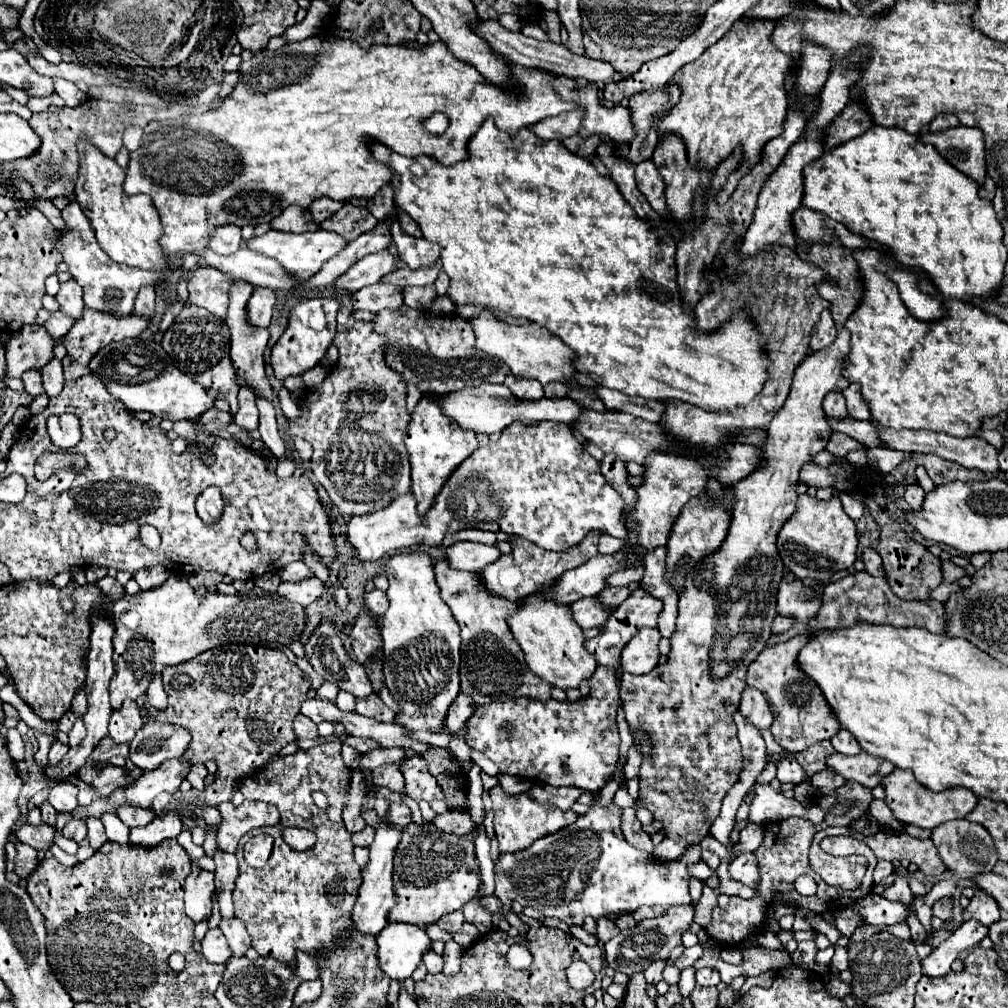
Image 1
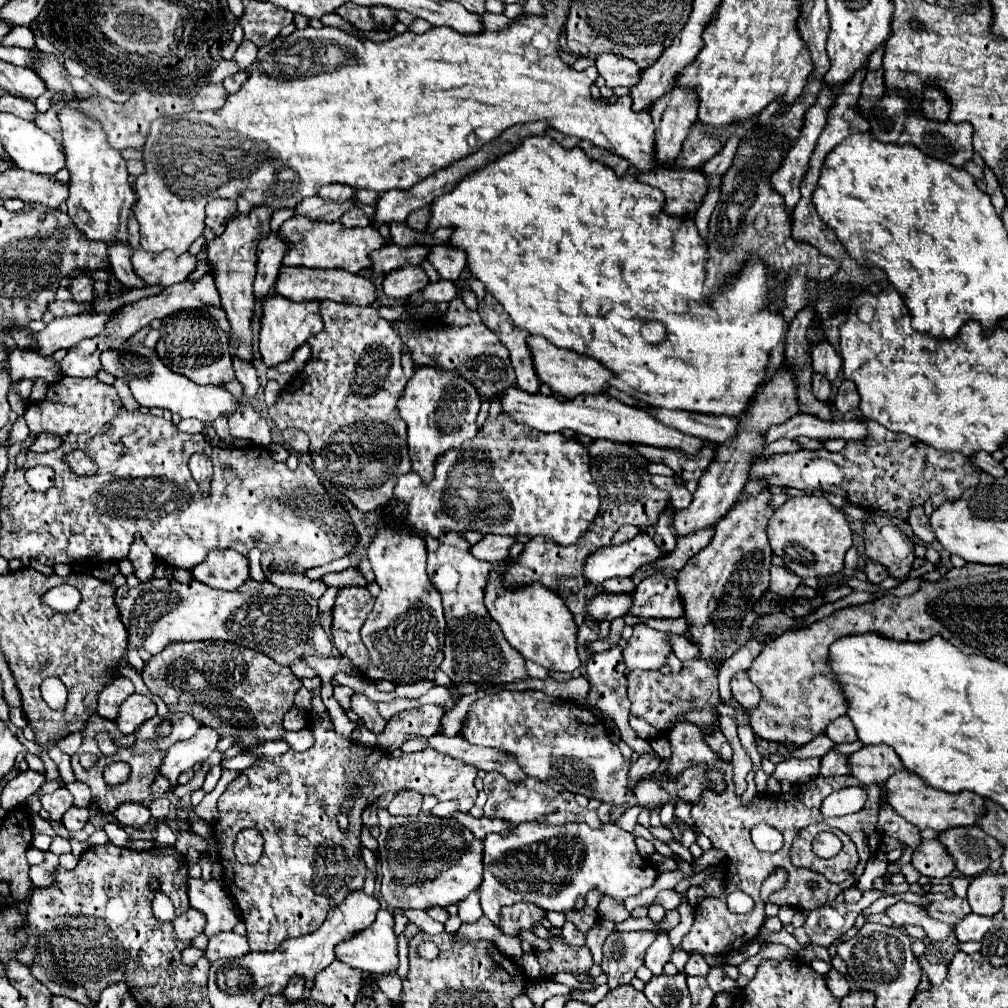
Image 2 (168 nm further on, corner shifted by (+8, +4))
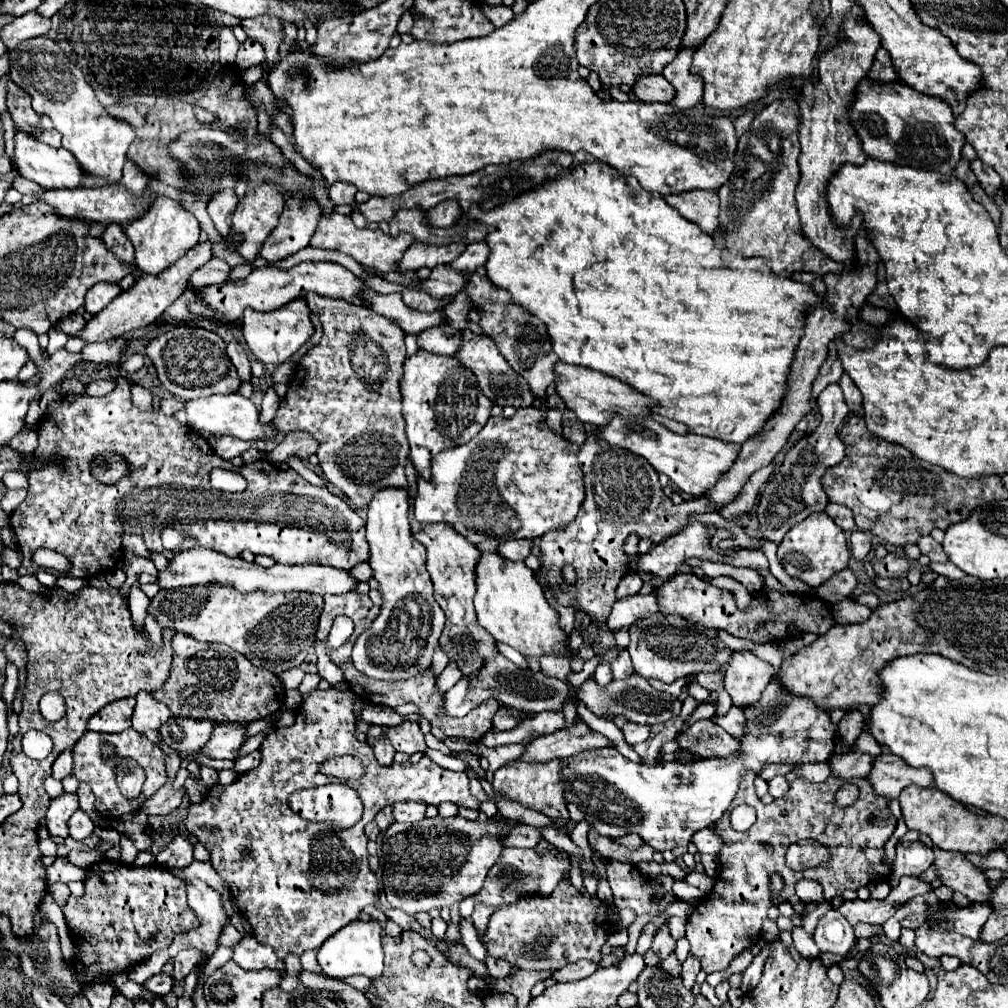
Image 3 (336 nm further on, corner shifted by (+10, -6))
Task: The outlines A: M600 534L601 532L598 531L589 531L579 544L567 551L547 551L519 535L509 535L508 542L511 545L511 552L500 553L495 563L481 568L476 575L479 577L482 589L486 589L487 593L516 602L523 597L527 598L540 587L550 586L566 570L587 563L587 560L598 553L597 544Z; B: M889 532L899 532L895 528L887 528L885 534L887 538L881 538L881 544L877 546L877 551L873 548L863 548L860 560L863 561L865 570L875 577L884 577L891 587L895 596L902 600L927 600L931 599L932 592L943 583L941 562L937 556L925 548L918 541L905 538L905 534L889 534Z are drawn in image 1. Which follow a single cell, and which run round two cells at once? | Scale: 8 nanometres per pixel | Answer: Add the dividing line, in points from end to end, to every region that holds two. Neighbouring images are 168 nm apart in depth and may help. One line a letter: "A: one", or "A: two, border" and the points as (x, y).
A: one
B: two, border (875, 551), (881, 558), (884, 576)

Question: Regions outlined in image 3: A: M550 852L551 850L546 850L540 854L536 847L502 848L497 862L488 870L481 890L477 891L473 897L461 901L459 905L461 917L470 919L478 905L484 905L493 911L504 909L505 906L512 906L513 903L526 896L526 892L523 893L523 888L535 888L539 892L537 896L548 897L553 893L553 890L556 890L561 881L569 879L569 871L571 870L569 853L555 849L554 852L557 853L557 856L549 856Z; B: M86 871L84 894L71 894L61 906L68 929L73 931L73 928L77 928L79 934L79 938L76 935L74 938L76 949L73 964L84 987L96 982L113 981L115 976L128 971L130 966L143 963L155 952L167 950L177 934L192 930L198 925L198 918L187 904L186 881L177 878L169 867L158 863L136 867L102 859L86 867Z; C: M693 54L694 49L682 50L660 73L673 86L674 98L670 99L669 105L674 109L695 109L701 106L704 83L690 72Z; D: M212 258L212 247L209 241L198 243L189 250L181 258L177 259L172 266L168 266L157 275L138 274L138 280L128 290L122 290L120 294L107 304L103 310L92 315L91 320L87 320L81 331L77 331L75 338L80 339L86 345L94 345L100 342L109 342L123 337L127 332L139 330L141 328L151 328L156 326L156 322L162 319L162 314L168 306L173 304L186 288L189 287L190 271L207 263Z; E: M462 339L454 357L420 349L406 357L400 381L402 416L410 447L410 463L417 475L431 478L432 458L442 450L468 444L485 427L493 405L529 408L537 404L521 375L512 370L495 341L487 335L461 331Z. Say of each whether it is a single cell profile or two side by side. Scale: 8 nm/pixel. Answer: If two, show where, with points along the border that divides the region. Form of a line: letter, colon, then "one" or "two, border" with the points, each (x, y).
A: one
B: one
C: one
D: one
E: two, border (454, 357), (472, 373), (480, 391), (493, 404)

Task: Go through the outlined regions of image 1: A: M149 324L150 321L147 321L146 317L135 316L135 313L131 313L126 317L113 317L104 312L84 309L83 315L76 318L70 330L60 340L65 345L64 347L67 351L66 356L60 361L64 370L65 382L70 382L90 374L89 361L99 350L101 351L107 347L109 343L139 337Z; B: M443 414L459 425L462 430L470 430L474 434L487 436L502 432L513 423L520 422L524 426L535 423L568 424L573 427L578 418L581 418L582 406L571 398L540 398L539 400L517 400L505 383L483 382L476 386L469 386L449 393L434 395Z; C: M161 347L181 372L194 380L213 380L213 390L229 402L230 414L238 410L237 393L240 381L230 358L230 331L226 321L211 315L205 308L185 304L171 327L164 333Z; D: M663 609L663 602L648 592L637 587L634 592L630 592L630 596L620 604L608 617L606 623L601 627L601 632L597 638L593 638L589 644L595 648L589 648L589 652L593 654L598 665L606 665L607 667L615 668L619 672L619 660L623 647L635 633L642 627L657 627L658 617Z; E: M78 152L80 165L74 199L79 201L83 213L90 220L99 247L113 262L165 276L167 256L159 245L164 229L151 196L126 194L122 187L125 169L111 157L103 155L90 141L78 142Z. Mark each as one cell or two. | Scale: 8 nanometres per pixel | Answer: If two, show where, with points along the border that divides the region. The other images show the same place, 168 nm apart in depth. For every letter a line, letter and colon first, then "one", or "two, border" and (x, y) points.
A: one
B: one
C: one
D: one
E: one

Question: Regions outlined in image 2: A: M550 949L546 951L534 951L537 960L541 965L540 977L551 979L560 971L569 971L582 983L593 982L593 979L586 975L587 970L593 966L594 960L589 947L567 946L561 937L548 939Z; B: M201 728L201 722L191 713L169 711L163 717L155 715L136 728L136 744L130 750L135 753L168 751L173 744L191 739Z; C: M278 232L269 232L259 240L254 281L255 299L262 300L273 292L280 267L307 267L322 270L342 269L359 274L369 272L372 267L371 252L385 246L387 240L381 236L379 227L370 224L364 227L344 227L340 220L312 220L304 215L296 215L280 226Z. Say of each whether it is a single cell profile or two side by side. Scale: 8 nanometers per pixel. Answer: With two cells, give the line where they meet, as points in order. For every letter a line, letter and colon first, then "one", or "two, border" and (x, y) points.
A: one
B: one
C: two, border (277, 233), (276, 235), (287, 244), (287, 250), (282, 257), (284, 264)

